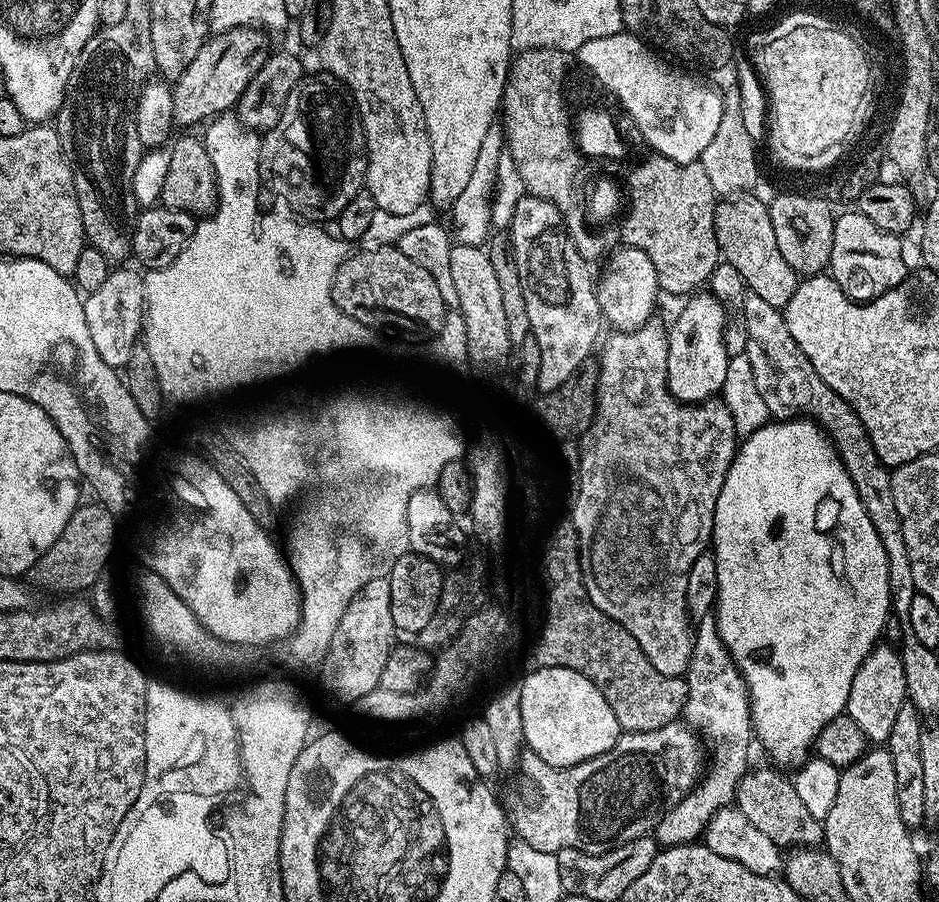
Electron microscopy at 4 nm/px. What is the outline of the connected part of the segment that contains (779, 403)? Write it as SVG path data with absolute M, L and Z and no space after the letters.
M748 292L742 317L748 334L746 355L754 366L754 378L769 413L777 421L793 418L815 420L835 446L842 466L846 466L846 474L850 474L850 482L854 482L854 490L858 490L858 498L862 498L862 506L866 506L866 514L870 514L878 538L882 538L892 595L891 611L907 630L910 626L910 602L914 602L918 593L914 586L914 573L910 570L910 554L906 554L906 538L902 538L902 518L898 518L898 506L894 506L892 473L888 465L878 458L878 450L874 450L874 442L870 442L870 434L866 434L866 426L862 426L858 414L854 414L852 407L834 394L822 378L818 378L814 366L810 366L806 354L802 354L798 342L794 342L790 335L783 311L758 298L758 294Z

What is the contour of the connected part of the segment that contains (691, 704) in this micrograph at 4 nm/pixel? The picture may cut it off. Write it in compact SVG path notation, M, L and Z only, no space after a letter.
M711 619L699 621L694 634L692 664L688 667L686 679L688 697L684 703L682 720L704 739L710 761L692 794L656 827L655 839L664 848L695 843L703 837L714 814L735 801L741 778L749 771L750 748L754 745L752 702L748 698L748 687L738 666L732 661L717 625Z

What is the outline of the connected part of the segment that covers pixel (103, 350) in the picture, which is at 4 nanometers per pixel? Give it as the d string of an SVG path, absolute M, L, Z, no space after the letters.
M120 266L118 270L109 271L108 276L102 285L85 295L83 313L86 317L86 326L89 327L90 338L94 343L94 348L98 351L98 356L102 358L102 362L114 369L123 369L126 362L129 361L130 351L139 341L141 332L143 331L144 320L144 279L141 273L135 267L124 268L128 266Z

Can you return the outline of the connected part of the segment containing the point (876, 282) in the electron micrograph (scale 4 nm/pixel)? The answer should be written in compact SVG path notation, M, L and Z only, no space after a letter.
M841 211L834 226L834 250L828 268L832 279L842 286L848 297L857 302L876 300L904 281L910 268L904 265L904 248L900 236L878 230L861 212Z

